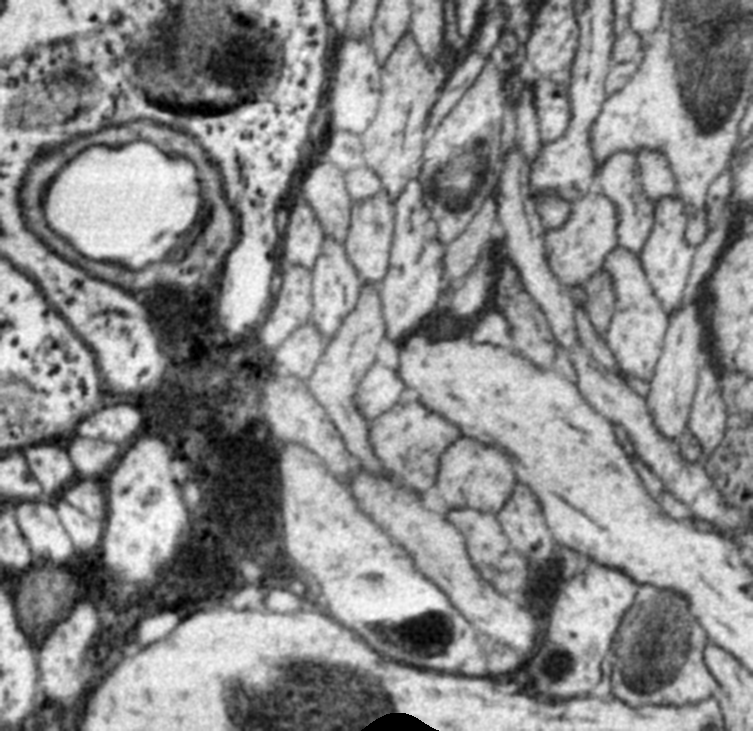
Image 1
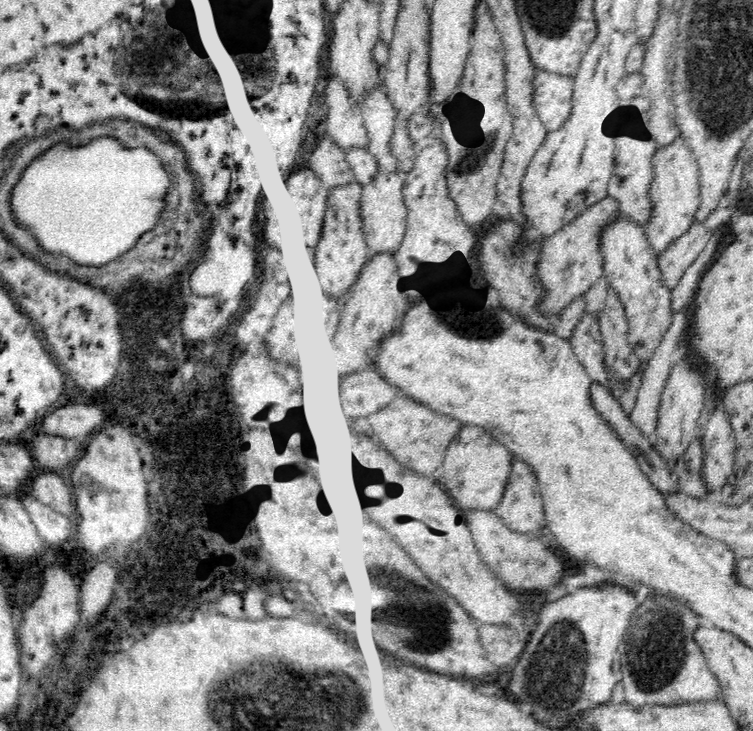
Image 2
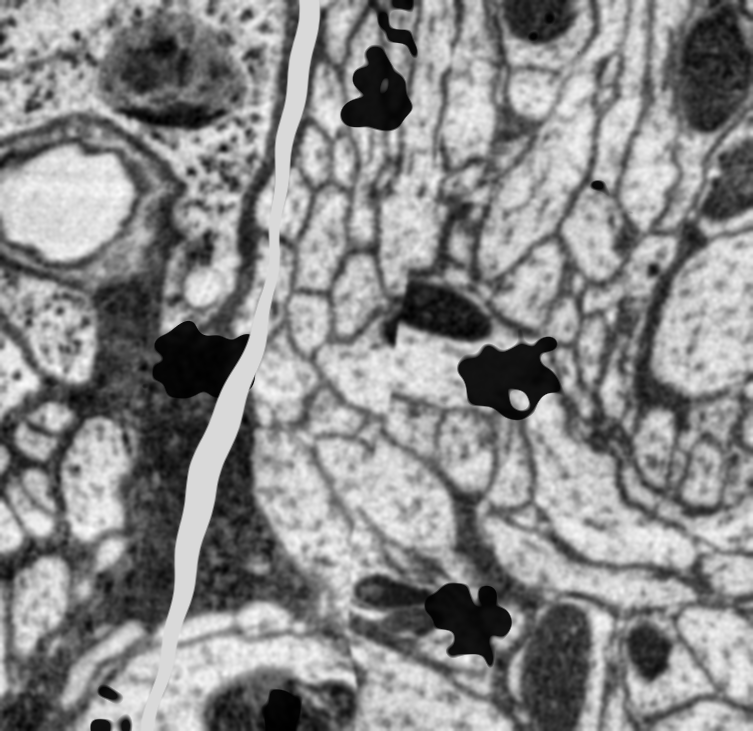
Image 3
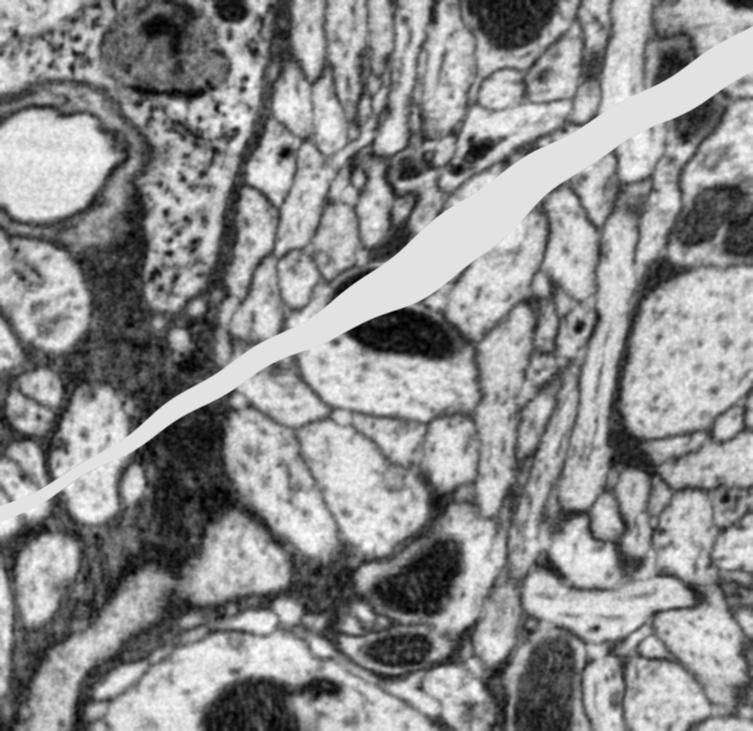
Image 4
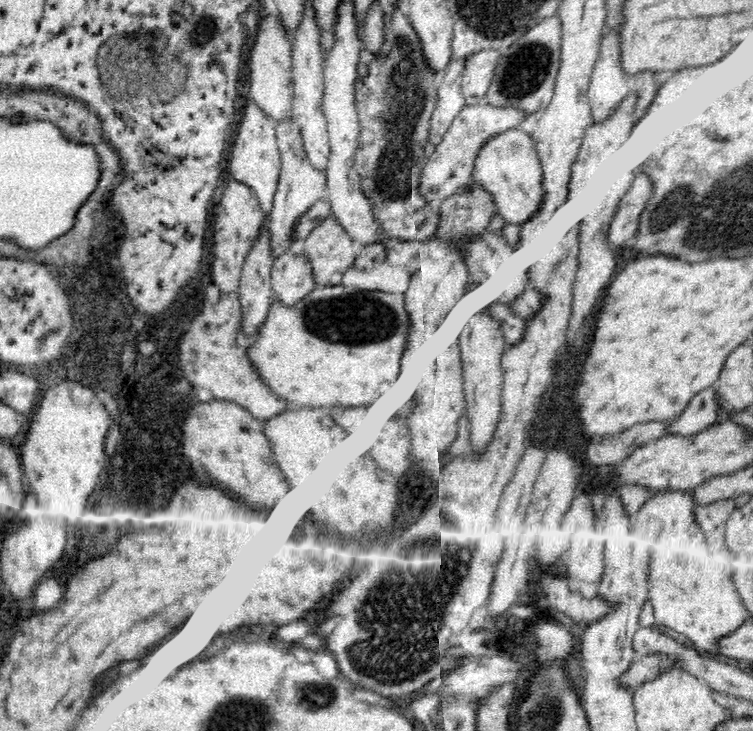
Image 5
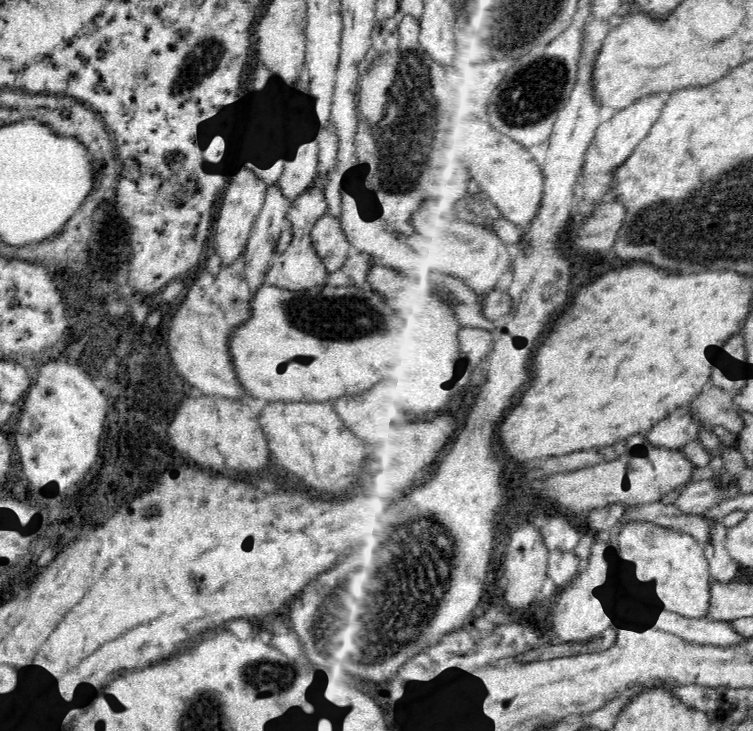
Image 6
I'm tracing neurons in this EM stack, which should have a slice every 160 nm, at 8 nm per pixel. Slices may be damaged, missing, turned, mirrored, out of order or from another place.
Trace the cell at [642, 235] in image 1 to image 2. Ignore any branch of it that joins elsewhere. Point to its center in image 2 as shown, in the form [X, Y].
[634, 147]

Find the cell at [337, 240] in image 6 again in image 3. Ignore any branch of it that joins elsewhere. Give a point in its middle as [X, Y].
[359, 293]

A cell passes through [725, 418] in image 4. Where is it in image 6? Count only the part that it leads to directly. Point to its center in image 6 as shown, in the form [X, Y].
[679, 429]

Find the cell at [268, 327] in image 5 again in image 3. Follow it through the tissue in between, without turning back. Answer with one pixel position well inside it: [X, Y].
[440, 345]

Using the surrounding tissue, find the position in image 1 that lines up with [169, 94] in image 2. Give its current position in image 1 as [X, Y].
[175, 92]

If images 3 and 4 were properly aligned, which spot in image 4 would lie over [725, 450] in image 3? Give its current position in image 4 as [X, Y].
[718, 472]

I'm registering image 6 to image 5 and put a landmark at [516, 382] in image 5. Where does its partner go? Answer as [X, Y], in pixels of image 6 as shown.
[519, 382]

